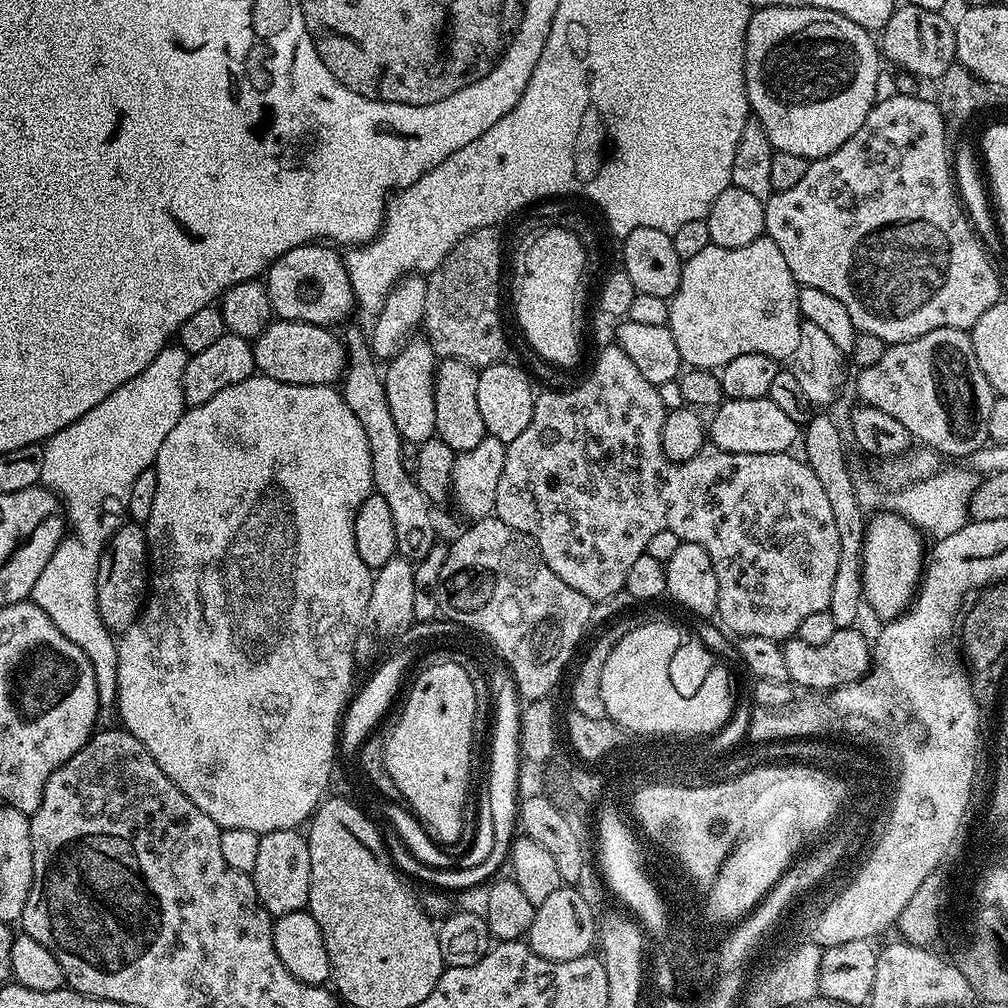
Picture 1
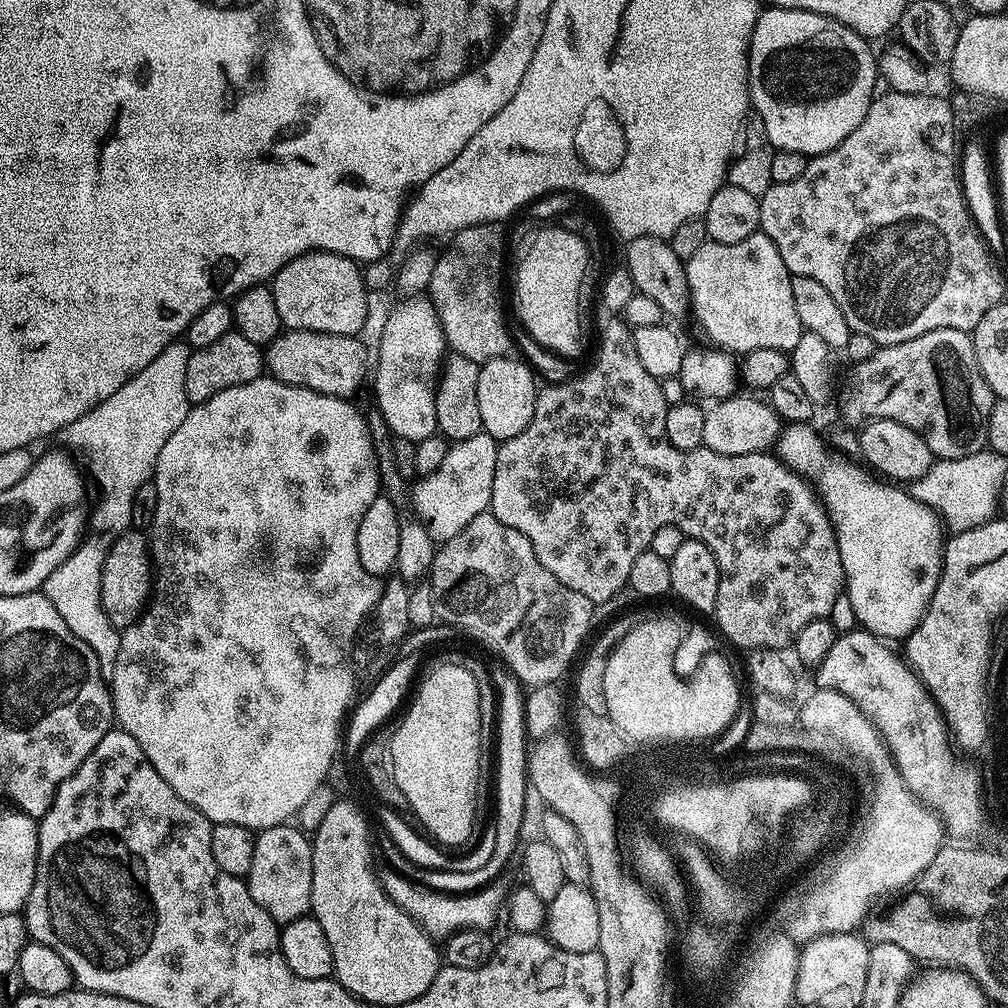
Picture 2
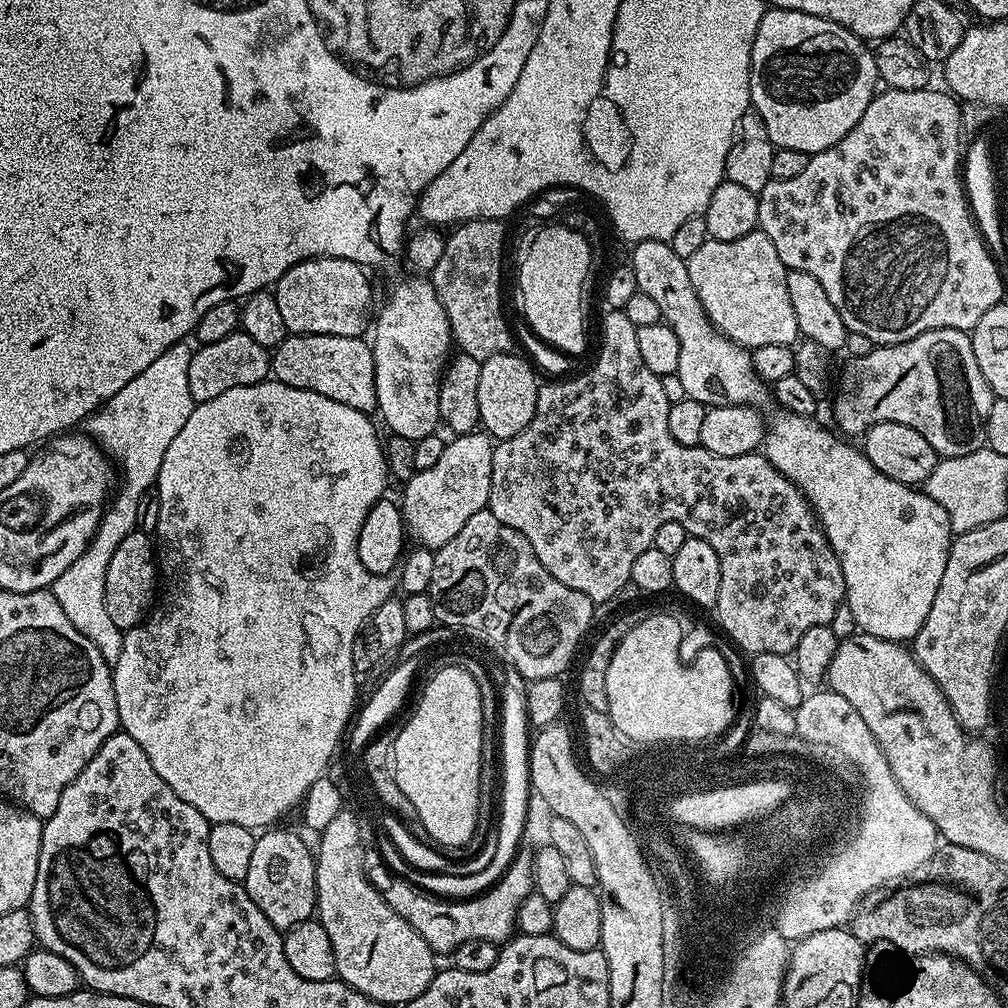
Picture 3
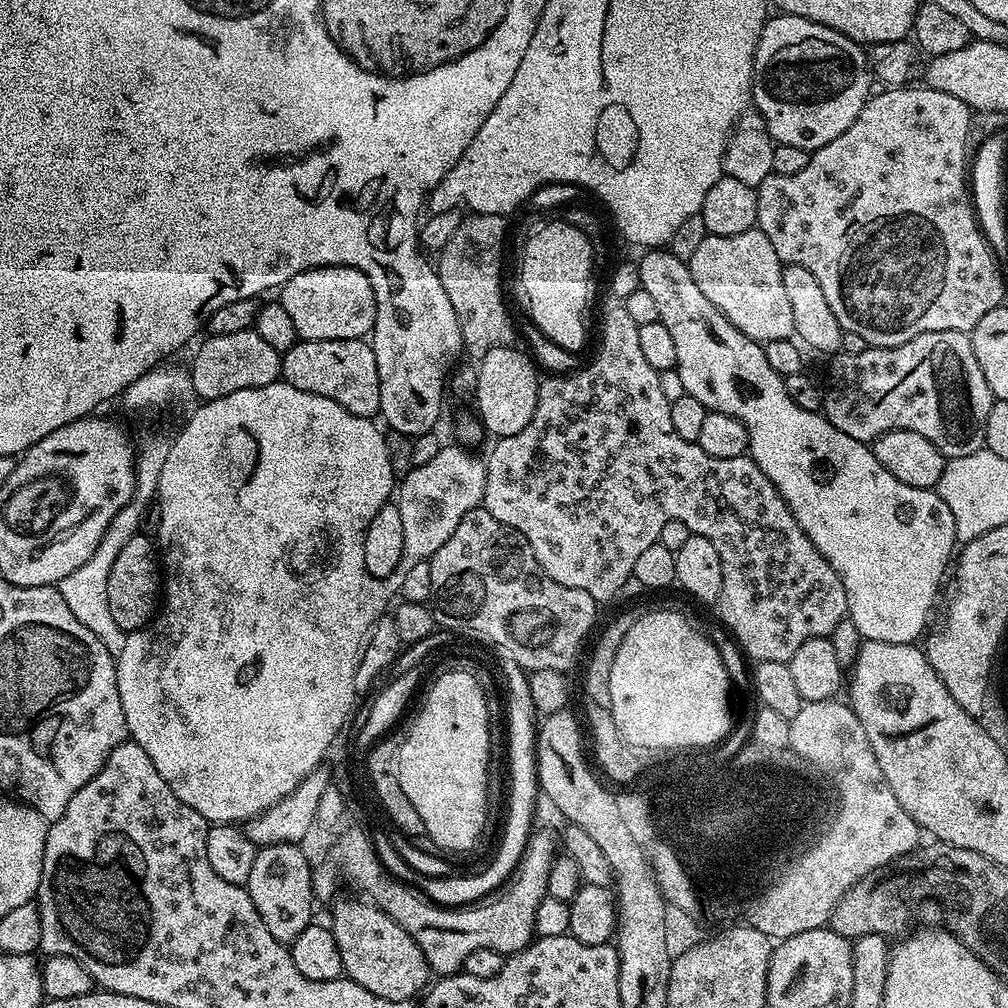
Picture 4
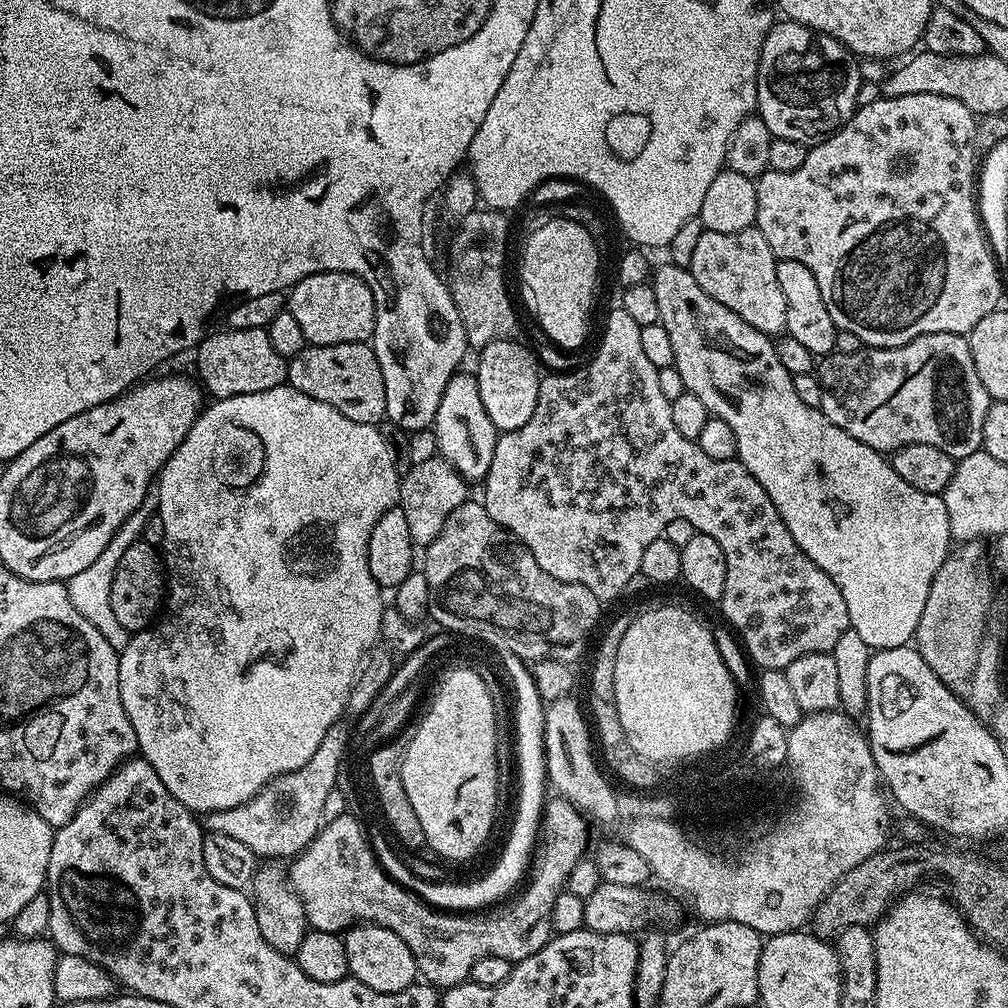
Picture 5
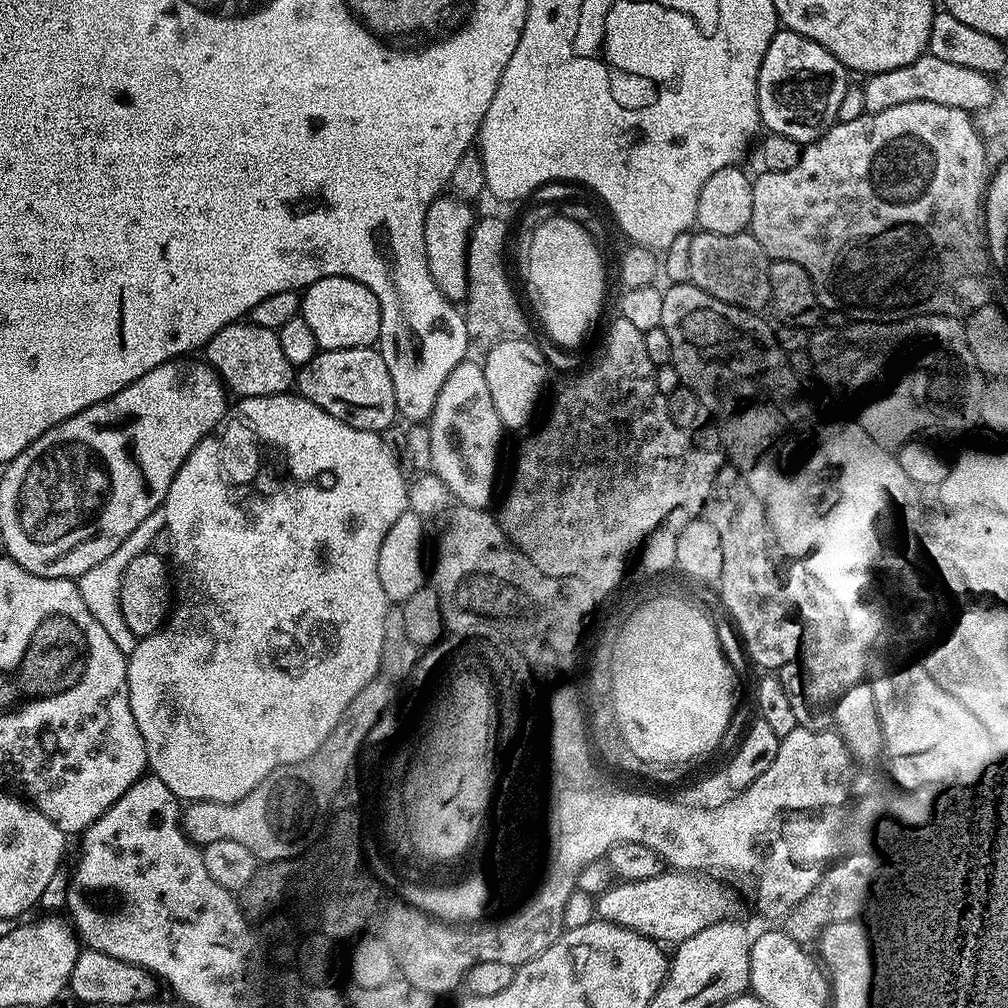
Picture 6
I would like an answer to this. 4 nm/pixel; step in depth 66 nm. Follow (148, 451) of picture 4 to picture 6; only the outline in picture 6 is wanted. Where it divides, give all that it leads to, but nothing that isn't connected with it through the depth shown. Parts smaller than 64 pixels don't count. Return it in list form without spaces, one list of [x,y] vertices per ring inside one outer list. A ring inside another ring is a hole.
[[[163,511],[151,512],[149,516],[142,518],[142,522],[138,522],[138,526],[134,526],[134,530],[130,530],[128,537],[120,543],[112,554],[102,558],[102,562],[98,562],[98,566],[86,570],[86,574],[82,574],[78,578],[80,594],[82,602],[86,602],[86,610],[90,610],[90,614],[94,614],[94,618],[98,621],[98,626],[102,626],[102,630],[106,630],[106,634],[110,634],[110,639],[114,642],[114,646],[118,646],[118,650],[122,650],[125,654],[136,649],[138,637],[130,630],[130,626],[126,626],[126,622],[122,618],[120,603],[118,602],[122,570],[128,565],[130,558],[136,558],[138,554],[148,551],[150,542],[153,541],[153,535],[163,527]]]

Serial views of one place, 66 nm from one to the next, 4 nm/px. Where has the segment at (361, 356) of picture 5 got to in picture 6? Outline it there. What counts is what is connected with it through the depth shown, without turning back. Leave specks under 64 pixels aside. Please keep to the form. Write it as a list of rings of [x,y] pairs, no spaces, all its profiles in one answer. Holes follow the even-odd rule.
[[[375,347],[347,348],[346,350],[320,350],[314,358],[299,365],[294,376],[294,388],[314,406],[326,410],[334,418],[354,426],[358,430],[381,433],[393,427],[397,419],[394,384],[390,382],[390,370],[382,362]]]

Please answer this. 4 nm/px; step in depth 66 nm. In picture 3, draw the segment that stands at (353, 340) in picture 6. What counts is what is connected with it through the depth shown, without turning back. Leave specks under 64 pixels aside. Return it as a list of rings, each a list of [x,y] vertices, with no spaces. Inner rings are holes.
[[[315,256],[312,260],[290,266],[290,270],[286,270],[274,285],[276,301],[289,333],[297,336],[334,334],[363,337],[374,316],[372,284],[367,274],[359,264],[329,256]]]

